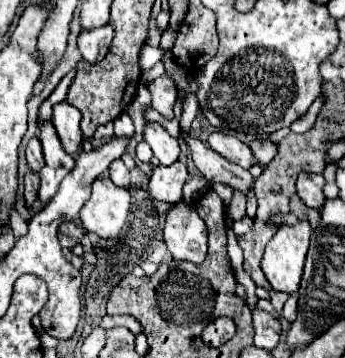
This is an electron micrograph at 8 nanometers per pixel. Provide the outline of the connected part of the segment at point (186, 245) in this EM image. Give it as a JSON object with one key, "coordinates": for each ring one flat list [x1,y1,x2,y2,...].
{"coordinates":[[180,202,168,210,164,242,174,260,200,264,206,258,206,226,194,206]]}

